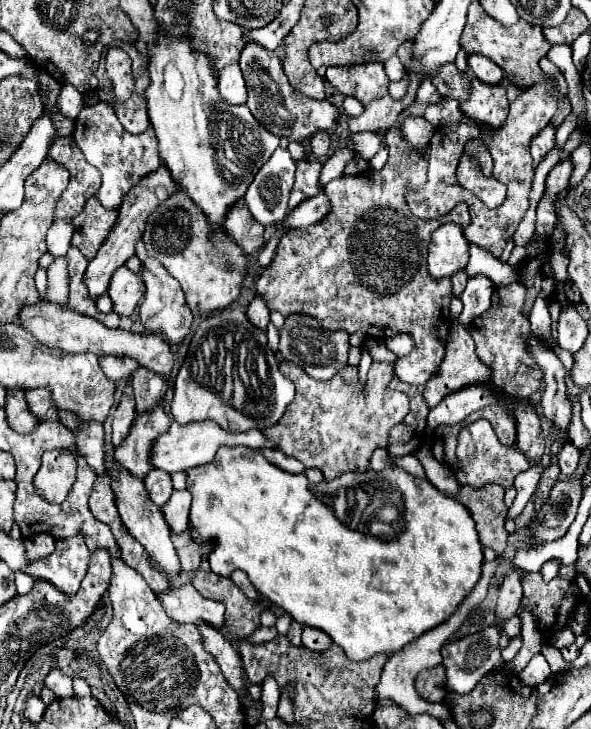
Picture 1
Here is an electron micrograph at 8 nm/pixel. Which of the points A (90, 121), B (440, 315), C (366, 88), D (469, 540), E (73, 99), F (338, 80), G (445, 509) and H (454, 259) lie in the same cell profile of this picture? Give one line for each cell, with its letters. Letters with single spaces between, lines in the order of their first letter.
A
B
C F
D G
E
H

